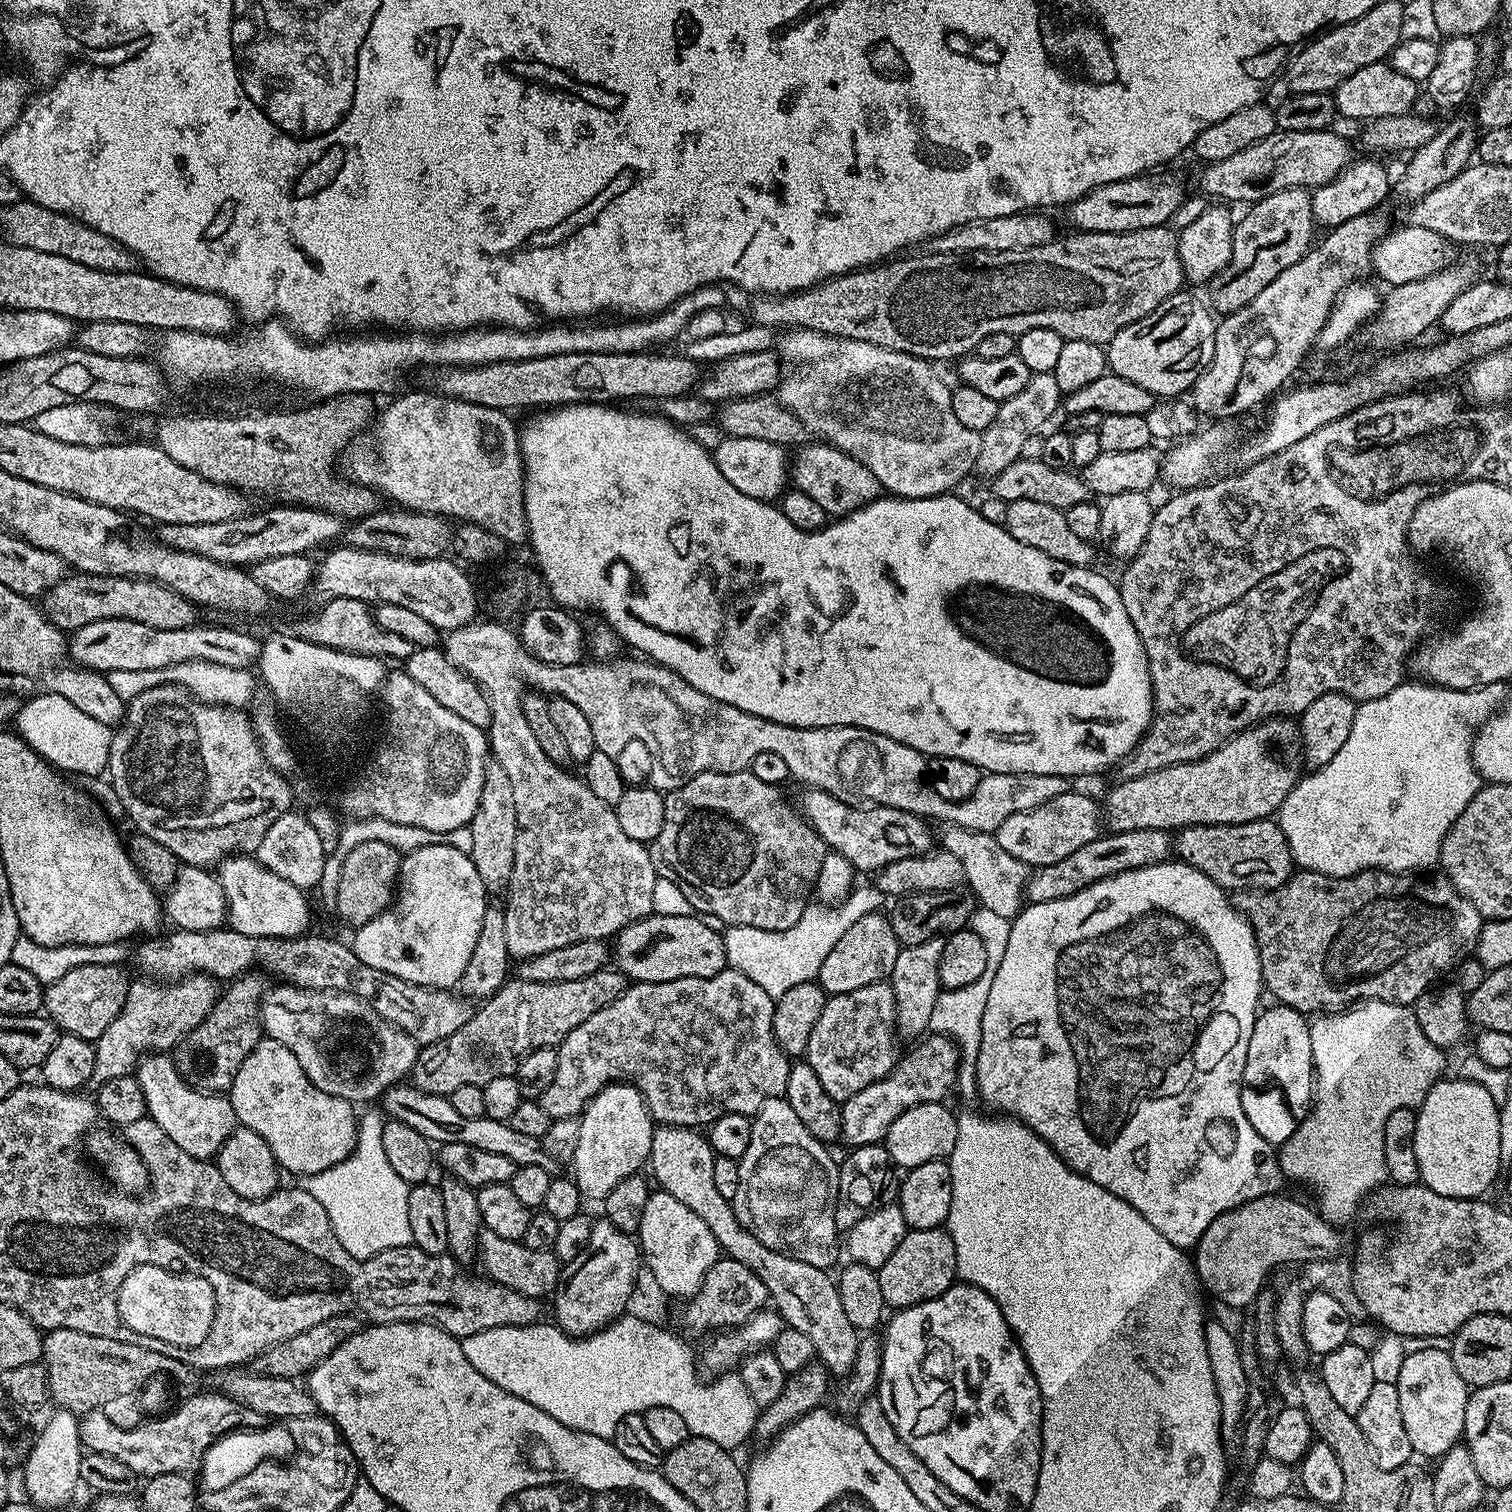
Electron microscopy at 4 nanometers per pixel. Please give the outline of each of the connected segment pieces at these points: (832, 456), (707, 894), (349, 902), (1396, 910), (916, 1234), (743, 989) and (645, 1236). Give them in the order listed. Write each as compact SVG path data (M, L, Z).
M805 442L793 452L796 453L790 456L790 480L795 491L814 498L814 502L818 502L818 506L822 506L829 517L849 516L854 510L866 506L881 495L882 489L874 474L870 474L862 462L850 458L850 454L830 444Z
M750 770L742 772L703 772L690 782L686 782L680 788L667 793L664 797L666 806L666 818L662 818L662 830L658 833L658 838L654 838L648 848L648 853L652 859L652 865L657 877L669 879L682 890L682 894L690 902L690 906L697 913L703 915L713 915L720 918L726 926L754 926L758 930L790 930L798 918L808 909L810 901L813 899L816 883L822 870L824 857L828 855L830 849L824 840L813 830L812 825L807 820L798 815L797 809L792 808L784 801L781 789L774 784L767 784L758 778Z
M362 842L350 850L342 864L334 910L352 928L365 925L389 907L399 885L402 854L386 842Z
M1303 870L1293 871L1292 876L1286 883L1277 888L1269 888L1267 892L1255 890L1236 890L1231 893L1232 905L1240 911L1252 927L1256 935L1256 945L1260 955L1262 966L1263 987L1273 997L1273 1001L1279 1002L1305 1014L1339 1014L1361 1002L1370 1000L1381 1000L1391 1004L1407 1004L1412 1006L1421 995L1429 991L1435 985L1435 980L1440 980L1444 975L1451 973L1460 963L1469 959L1475 953L1480 932L1486 923L1484 917L1458 894L1458 890L1448 877L1443 874L1428 876L1432 874L1409 874L1406 872L1381 872L1373 870L1370 872L1359 872L1353 876L1327 876L1317 872L1305 872Z
M943 1227L930 1230L908 1230L898 1242L890 1258L878 1269L882 1298L889 1309L899 1310L938 1298L948 1287L957 1283L954 1242Z
M727 967L723 972L714 974L710 978L678 978L674 982L654 982L653 984L633 983L631 986L625 987L620 997L614 1002L610 1002L610 1006L598 1010L598 1014L590 1014L590 1018L586 1018L586 1022L582 1022L582 1026L574 1026L574 1030L570 1030L570 1034L566 1034L564 1041L556 1048L558 1071L554 1074L554 1082L550 1082L549 1088L546 1089L546 1094L540 1096L538 1101L540 1109L552 1120L561 1120L571 1116L579 1117L580 1113L584 1111L584 1107L605 1086L623 1082L634 1085L644 1095L648 1113L651 1114L657 1125L673 1124L679 1128L699 1129L700 1124L711 1126L713 1122L726 1114L755 1115L755 1112L763 1106L765 1101L774 1097L783 1097L792 1065L791 1059L785 1055L774 1038L774 1004L775 999L766 994L766 990L762 989L762 986L751 981L746 977L746 974L742 974L736 968Z
M663 1190L648 1193L646 1210L642 1210L638 1243L645 1265L654 1260L650 1258L654 1256L654 1252L656 1256L660 1256L662 1252L672 1252L672 1270L676 1270L676 1278L680 1274L680 1298L699 1292L710 1266L714 1266L714 1262L722 1256L720 1243L714 1238L714 1234L710 1234L710 1226L706 1226L706 1222L702 1222L702 1218L694 1214L694 1210L682 1206L682 1202L674 1198L674 1194Z

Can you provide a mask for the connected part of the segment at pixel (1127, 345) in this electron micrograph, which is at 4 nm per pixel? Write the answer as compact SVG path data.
M1181 290L1146 318L1118 330L1106 345L1111 375L1126 378L1126 382L1134 382L1134 386L1142 386L1158 398L1183 397L1214 358L1217 321L1212 320L1213 313L1204 304L1188 290Z

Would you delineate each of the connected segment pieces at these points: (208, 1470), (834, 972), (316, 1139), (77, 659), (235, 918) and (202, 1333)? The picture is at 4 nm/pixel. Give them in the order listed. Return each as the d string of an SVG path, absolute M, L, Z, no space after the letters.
M274 1422L262 1426L255 1430L237 1430L228 1432L219 1439L214 1440L210 1447L206 1449L203 1458L198 1465L198 1484L205 1492L222 1490L225 1486L230 1486L238 1478L252 1476L256 1468L263 1464L265 1460L286 1462L296 1454L296 1443L294 1436L290 1434L287 1425Z
M883 911L866 914L858 918L858 922L854 922L854 926L850 926L850 930L838 938L834 950L826 954L826 962L822 962L820 967L818 983L828 996L837 996L858 990L861 986L887 981L894 970L894 958L898 958L901 947L892 929L891 919Z
M262 1038L258 1046L250 1050L242 1066L238 1066L238 1074L234 1074L230 1099L237 1121L254 1130L254 1134L262 1134L262 1138L266 1138L266 1146L270 1146L277 1164L285 1173L293 1172L301 1178L313 1176L322 1170L330 1170L330 1166L338 1166L338 1162L356 1149L357 1109L348 1100L334 1098L334 1094L318 1090L318 1086L306 1078L306 1070L302 1070L298 1058L294 1058L294 1054L290 1054L290 1050L277 1040Z
M102 618L98 622L90 622L76 629L68 640L68 656L71 663L81 668L93 668L95 672L119 674L122 672L156 672L169 668L174 664L205 660L218 662L220 666L251 669L260 659L261 641L255 640L248 632L239 632L236 628L200 628L193 626L182 630L158 630L154 626L146 626L146 622L134 622L126 618Z
M233 854L218 868L218 879L228 903L227 923L238 934L295 938L309 931L312 908L308 905L305 889L278 878L248 854Z
M140 1264L123 1280L116 1295L116 1309L132 1332L158 1338L161 1344L172 1348L192 1348L200 1345L209 1333L216 1299L213 1287L203 1276Z

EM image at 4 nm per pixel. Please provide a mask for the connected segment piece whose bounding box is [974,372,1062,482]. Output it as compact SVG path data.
M1033 372L1032 377L1014 394L1014 398L999 401L1000 409L994 414L994 422L985 432L980 433L980 449L976 459L975 475L985 476L988 482L995 480L1010 462L1020 459L1020 444L1030 438L1030 434L1040 432L1043 424L1062 408L1062 394L1052 372Z

